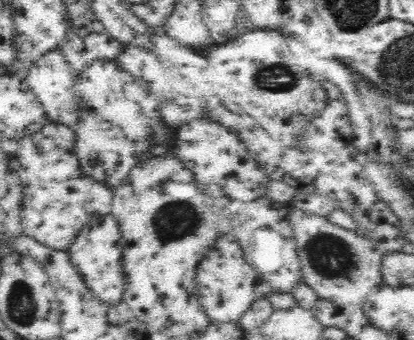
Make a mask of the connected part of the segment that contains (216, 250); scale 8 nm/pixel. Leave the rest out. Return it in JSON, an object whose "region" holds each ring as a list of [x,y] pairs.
{"region":[[[224,232],[218,241],[211,244],[203,262],[197,265],[194,281],[197,298],[200,303],[203,302],[203,306],[207,306],[205,312],[213,324],[237,322],[255,301],[272,297],[272,286],[262,278],[258,269],[247,262],[236,238],[228,239]]]}

